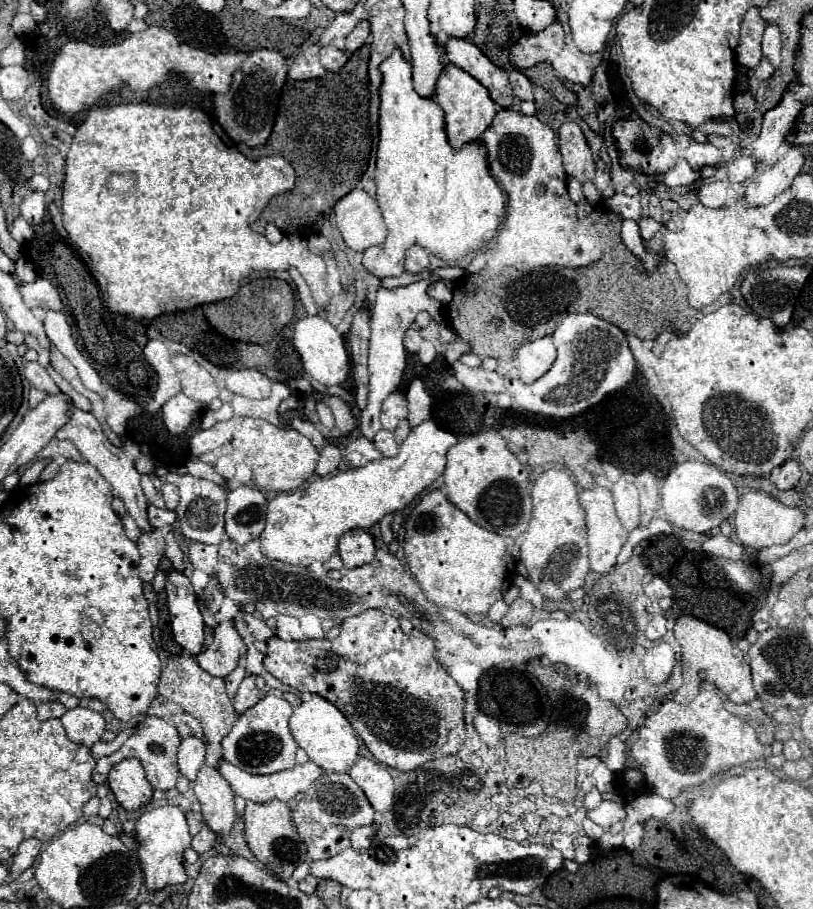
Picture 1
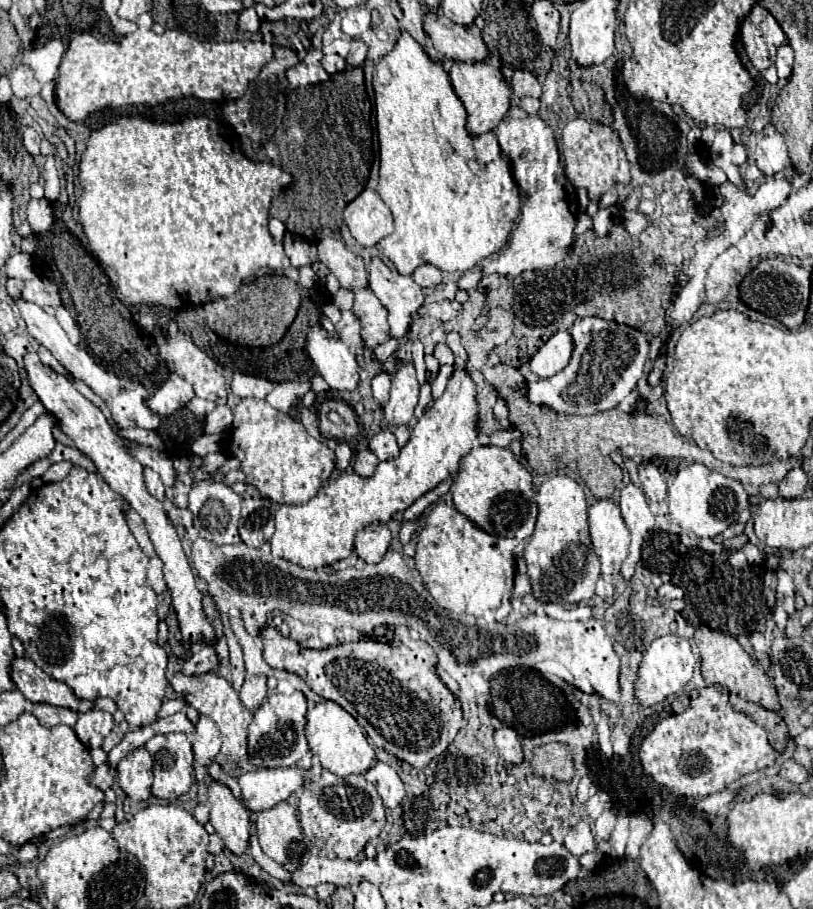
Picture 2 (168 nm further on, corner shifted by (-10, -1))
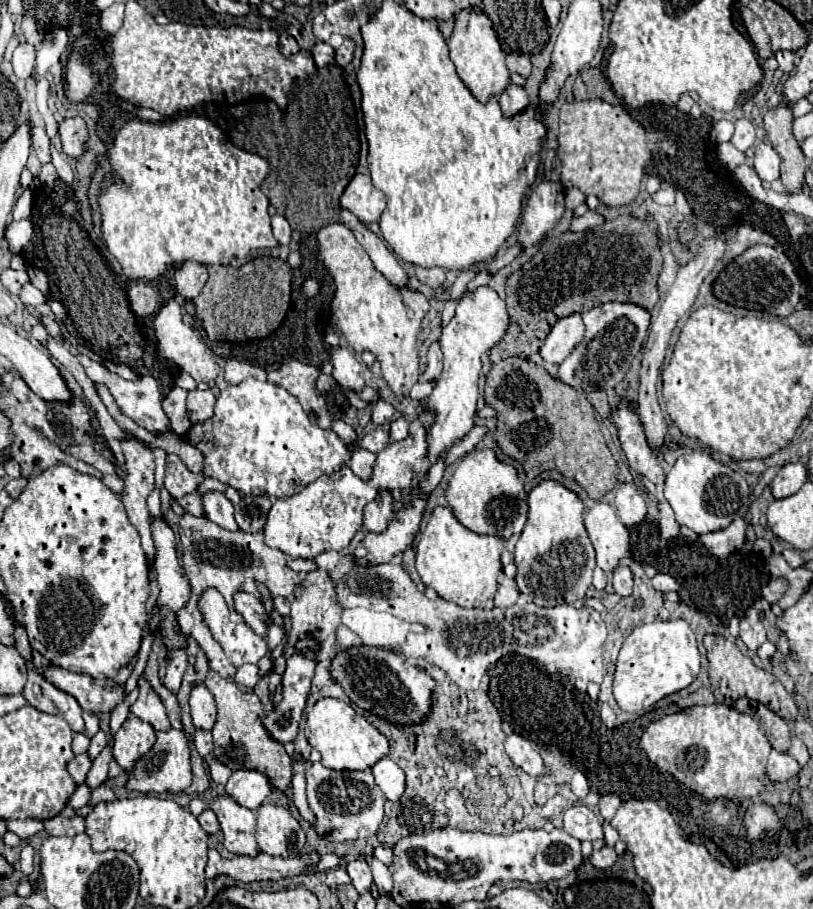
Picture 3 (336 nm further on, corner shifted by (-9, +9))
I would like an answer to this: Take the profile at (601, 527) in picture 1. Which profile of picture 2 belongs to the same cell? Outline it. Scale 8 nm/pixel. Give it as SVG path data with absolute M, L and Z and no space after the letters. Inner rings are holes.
M598 500L588 508L588 524L594 552L600 558L602 574L620 572L620 564L628 556L630 532L620 510L610 500Z

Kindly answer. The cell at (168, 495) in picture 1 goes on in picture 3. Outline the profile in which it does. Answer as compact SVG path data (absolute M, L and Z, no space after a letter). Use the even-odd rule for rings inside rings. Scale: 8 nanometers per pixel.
M177 454L167 456L167 470L165 470L165 488L169 494L177 500L183 498L185 494L191 494L197 490L197 486L203 482L203 472L193 474L183 460Z

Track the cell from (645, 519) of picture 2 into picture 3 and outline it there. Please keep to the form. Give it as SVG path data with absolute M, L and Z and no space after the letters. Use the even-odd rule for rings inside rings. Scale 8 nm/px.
M621 484L615 490L615 506L625 526L637 526L647 516L647 504L635 484Z

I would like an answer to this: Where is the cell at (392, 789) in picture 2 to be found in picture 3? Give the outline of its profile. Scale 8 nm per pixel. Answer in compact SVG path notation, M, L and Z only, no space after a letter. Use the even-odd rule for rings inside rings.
M387 756L381 758L377 764L373 764L371 772L375 776L375 784L383 790L387 800L395 802L403 796L403 792L405 792L405 774L391 758L387 758Z

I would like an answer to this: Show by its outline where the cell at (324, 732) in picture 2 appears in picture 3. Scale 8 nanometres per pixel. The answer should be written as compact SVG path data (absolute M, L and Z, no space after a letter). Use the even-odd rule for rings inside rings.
M319 698L307 712L305 734L309 744L319 750L321 764L331 770L365 770L381 760L389 752L389 742L379 734L363 716L359 716L351 704L337 698Z

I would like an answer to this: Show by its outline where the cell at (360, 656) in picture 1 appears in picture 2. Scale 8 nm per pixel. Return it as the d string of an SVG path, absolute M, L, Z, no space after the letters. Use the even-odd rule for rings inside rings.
M272 624L262 628L260 638L264 644L264 660L270 668L284 668L296 672L318 696L336 702L348 714L352 714L358 720L358 724L364 726L364 730L376 746L384 748L398 760L412 764L414 768L424 768L430 764L434 756L442 754L448 748L448 744L458 734L458 728L462 728L462 710L456 708L454 694L440 682L440 678L434 672L434 650L422 640L412 640L406 626L398 626L394 630L392 642L378 642L376 638L384 636L386 632L388 628L376 628L372 636L360 642L346 642L328 650L306 650L298 646L298 642L294 642L292 638L280 636L278 628L274 628Z

